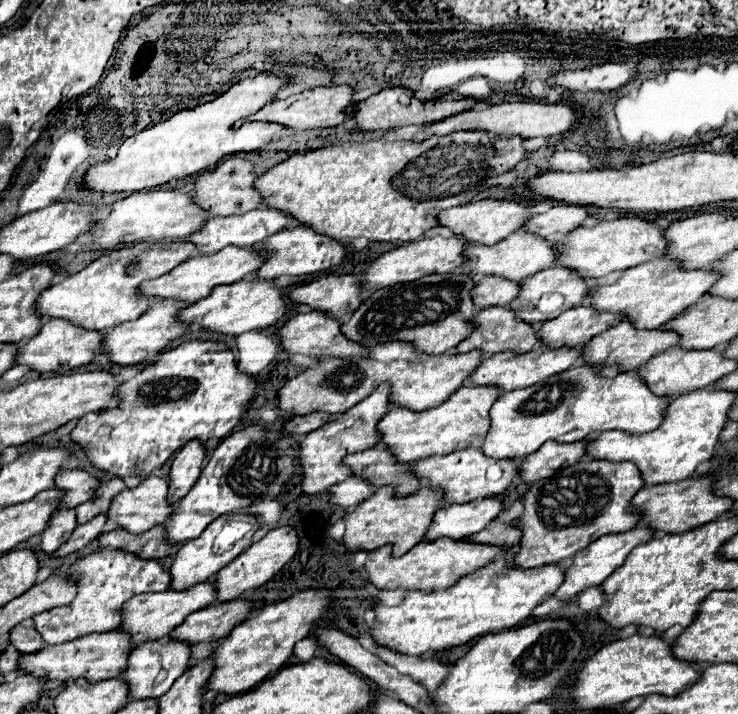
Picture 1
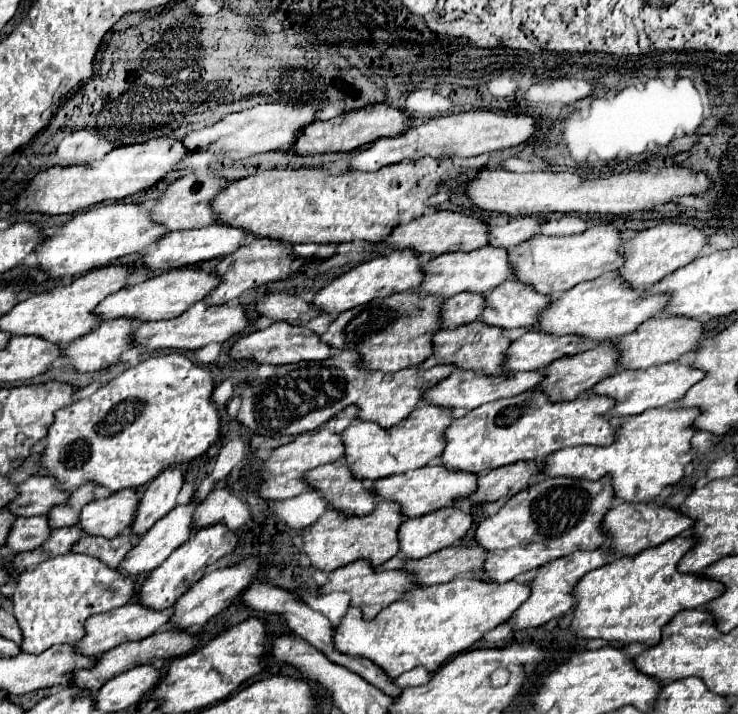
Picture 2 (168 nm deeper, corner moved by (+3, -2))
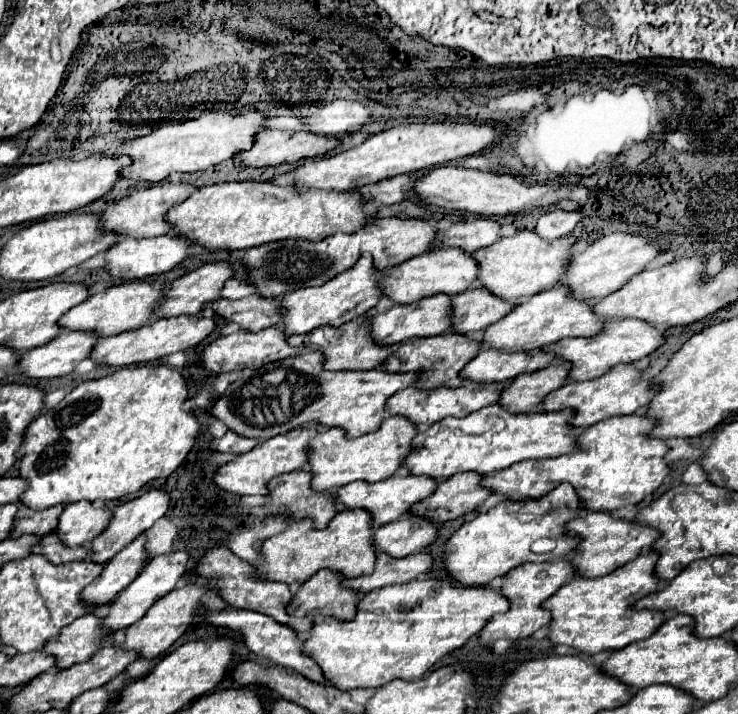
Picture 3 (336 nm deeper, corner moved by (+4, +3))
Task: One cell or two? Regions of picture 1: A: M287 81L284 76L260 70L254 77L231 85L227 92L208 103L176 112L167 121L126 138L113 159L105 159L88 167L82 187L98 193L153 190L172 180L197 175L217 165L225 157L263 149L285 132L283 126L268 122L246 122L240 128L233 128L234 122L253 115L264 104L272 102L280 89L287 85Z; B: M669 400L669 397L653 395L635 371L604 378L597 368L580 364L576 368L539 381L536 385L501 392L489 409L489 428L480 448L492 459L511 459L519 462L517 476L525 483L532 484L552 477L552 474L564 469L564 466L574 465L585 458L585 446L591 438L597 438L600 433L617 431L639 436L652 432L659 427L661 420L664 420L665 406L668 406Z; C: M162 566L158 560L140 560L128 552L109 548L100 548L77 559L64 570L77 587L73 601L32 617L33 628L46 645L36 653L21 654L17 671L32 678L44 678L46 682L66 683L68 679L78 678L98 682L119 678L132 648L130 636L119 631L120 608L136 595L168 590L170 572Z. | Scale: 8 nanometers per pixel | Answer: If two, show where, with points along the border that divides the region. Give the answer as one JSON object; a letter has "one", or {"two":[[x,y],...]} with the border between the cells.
{"A":"one","B":{"two":[[588,440],[585,439],[573,443],[560,443],[556,440],[548,440],[519,462]]},"C":{"two":[[118,630],[112,629],[98,633],[91,632],[58,644],[46,644]]}}

